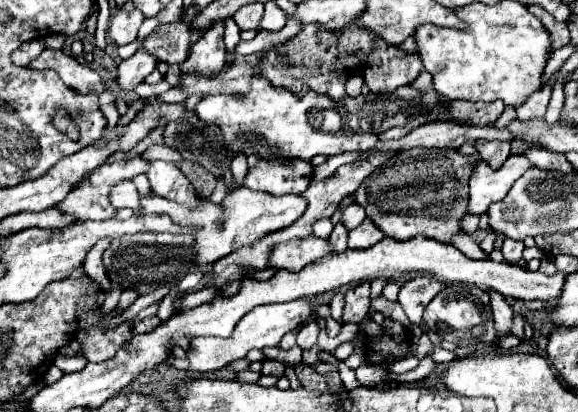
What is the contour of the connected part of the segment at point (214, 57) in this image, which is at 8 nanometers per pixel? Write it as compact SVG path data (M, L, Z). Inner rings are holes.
M223 20L215 22L205 36L191 48L189 58L181 64L181 76L199 74L207 78L215 78L225 64L225 46L223 46Z

